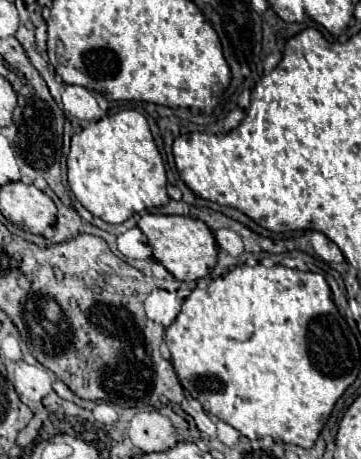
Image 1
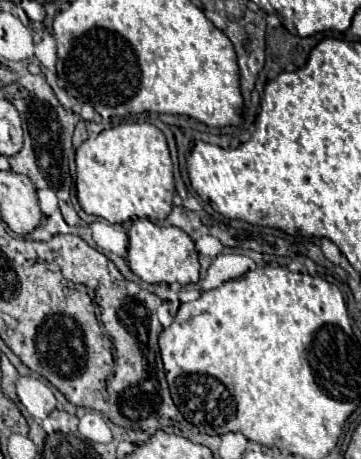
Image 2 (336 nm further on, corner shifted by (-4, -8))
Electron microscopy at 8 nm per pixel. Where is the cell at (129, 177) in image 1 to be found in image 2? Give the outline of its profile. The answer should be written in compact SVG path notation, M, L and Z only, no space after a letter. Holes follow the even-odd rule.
M127 122L113 126L109 130L99 132L95 138L87 138L76 149L76 184L77 198L81 208L87 214L105 218L111 224L121 224L125 220L137 218L149 218L153 222L163 222L171 208L173 208L173 194L175 194L175 180L173 180L173 164L167 148L167 140L163 132L149 124L149 122Z

